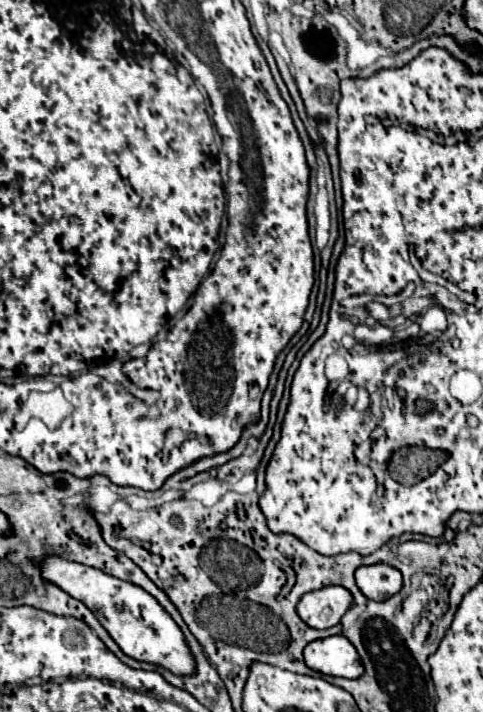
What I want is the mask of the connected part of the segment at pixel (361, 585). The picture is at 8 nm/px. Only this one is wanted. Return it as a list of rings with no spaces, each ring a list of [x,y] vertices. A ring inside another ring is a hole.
[[[378,563],[356,569],[358,589],[372,601],[384,601],[402,589],[402,575],[398,569]]]

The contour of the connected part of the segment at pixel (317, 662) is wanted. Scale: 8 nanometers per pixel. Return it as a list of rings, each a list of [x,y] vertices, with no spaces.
[[[338,635],[308,643],[304,649],[304,661],[310,669],[326,675],[356,679],[364,673],[354,645]]]

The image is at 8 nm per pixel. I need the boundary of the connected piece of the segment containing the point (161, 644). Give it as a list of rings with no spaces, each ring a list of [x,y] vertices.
[[[48,555],[40,559],[38,567],[44,581],[60,587],[92,611],[100,625],[110,633],[110,637],[128,657],[160,665],[174,675],[194,675],[194,657],[186,645],[186,639],[182,637],[182,631],[172,621],[172,617],[158,605],[158,601],[150,597],[150,593],[126,581],[118,581],[116,577],[110,577],[100,569],[74,563],[58,555]]]

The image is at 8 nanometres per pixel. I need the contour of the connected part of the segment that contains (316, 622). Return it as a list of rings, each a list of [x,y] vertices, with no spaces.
[[[324,587],[302,595],[296,611],[308,627],[328,629],[340,623],[340,619],[350,607],[352,607],[350,591],[342,587]]]

